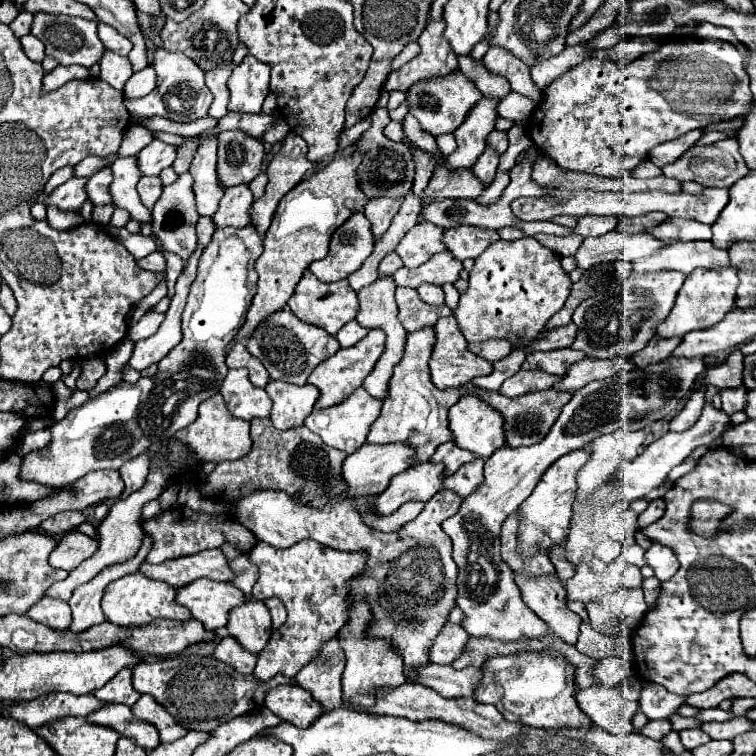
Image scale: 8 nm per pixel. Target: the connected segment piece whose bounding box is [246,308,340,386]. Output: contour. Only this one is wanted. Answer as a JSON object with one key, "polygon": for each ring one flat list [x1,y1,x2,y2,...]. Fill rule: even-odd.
{"polygon":[[284,308,256,328,256,332,246,342,246,348,252,356,256,356,264,364,264,368,270,374,270,380,282,380,288,384,304,386,312,370,320,362,330,358,336,350,340,350,340,344,334,336,330,336,322,328,298,320,288,308]]}

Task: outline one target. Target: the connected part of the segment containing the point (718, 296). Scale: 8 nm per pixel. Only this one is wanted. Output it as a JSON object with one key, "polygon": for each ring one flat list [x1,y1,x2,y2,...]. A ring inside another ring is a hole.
{"polygon":[[732,266,722,268,722,270,706,270,698,268,692,274,688,274,684,286,678,292,676,304,670,312,670,316,656,328,656,334,660,338,674,338,674,336,686,336,692,330,704,330,710,328,712,324,718,324,732,308,736,300,736,288,738,288,738,276]]}

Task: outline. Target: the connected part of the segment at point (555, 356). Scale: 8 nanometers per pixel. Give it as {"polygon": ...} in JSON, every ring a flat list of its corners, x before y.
{"polygon":[[562,348,562,350,552,350,552,352,530,352,522,364,524,370,542,370,548,374,564,376,568,366,582,360,586,354,572,350,572,348]]}

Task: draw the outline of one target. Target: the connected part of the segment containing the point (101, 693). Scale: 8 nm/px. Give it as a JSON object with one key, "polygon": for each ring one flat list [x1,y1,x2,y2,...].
{"polygon":[[130,668,120,670,108,684,98,688,94,692,94,696,102,702,118,702,118,704,126,704,126,706,132,706,140,698,140,694,136,694,136,690,132,688,132,670]]}

